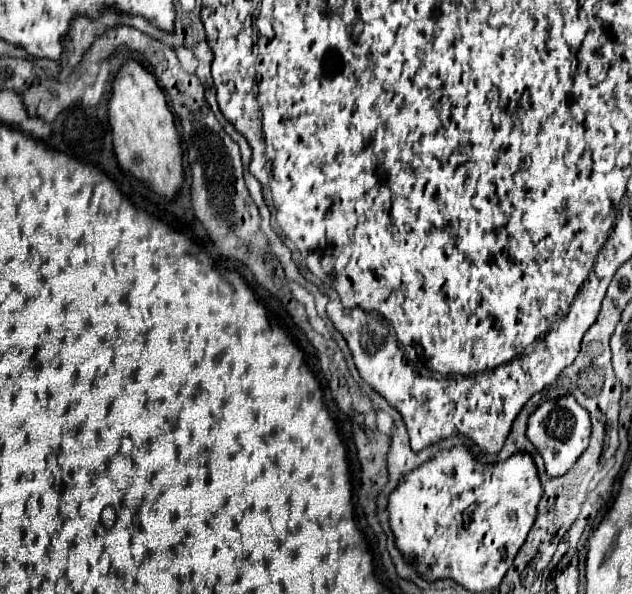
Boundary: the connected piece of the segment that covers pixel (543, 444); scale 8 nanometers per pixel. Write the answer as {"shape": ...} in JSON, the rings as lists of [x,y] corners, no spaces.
{"shape":[[[572,395],[550,399],[550,401],[540,403],[538,409],[530,415],[526,437],[532,441],[532,445],[542,455],[548,477],[560,477],[560,475],[564,475],[578,461],[582,451],[588,447],[590,417],[576,403],[576,399]]]}

